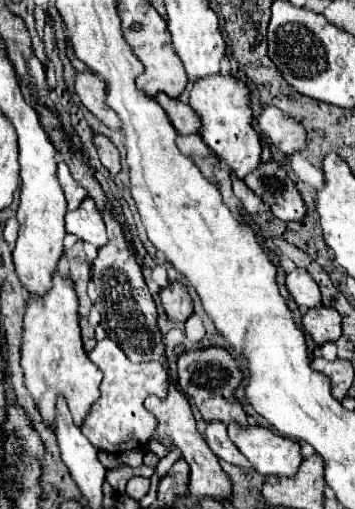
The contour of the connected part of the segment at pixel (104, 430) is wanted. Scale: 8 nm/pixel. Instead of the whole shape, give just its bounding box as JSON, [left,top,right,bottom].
[82,337,168,455]

